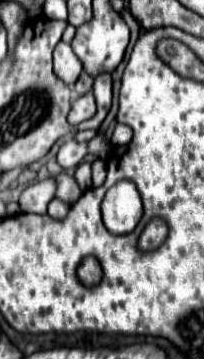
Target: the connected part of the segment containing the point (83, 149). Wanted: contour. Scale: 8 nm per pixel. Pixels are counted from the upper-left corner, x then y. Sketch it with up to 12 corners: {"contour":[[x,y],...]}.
{"contour":[[70,137],[60,145],[62,169],[78,167],[88,153],[86,143]]}

